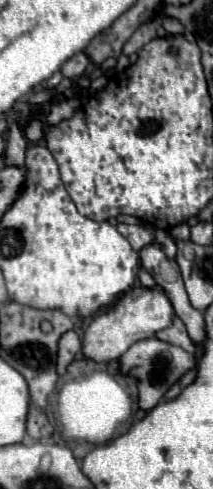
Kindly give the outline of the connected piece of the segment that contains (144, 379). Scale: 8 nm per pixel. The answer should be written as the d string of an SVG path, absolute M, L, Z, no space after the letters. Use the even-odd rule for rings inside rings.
M149 338L149 340L139 340L137 344L133 344L119 360L121 364L121 374L125 376L133 376L137 380L137 390L139 390L139 406L143 410L151 410L155 408L161 398L165 396L167 388L177 382L189 368L193 368L197 364L195 356L185 352L183 348L177 348L173 344L167 344L167 342L161 342L157 338ZM161 370L163 370L163 378L161 380Z

